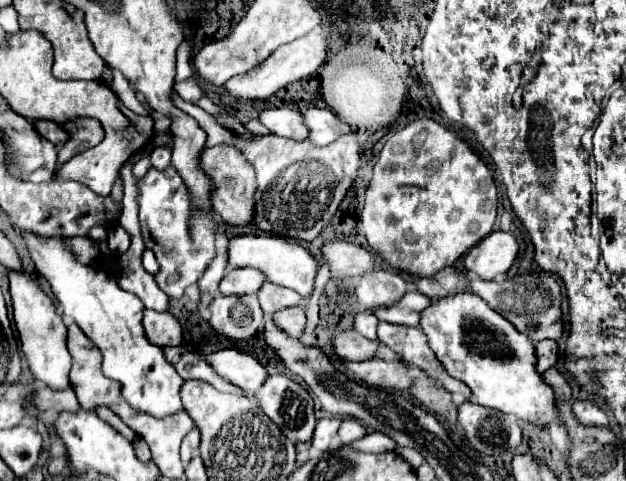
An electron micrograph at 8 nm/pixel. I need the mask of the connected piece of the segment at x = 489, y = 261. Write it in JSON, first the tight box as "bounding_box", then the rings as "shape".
{"bounding_box":[464,230,518,280],"shape":[[[496,230],[484,240],[480,240],[466,256],[464,268],[474,272],[482,280],[492,280],[498,274],[504,274],[518,254],[518,242],[510,232]]]}

